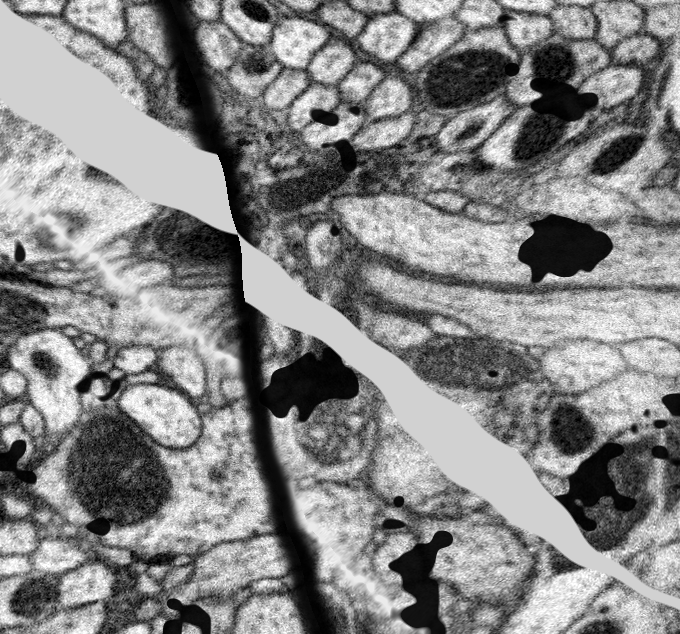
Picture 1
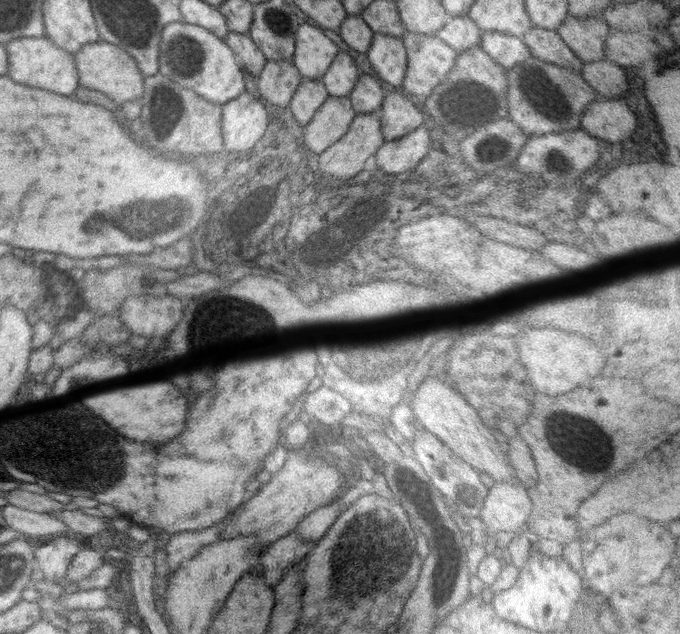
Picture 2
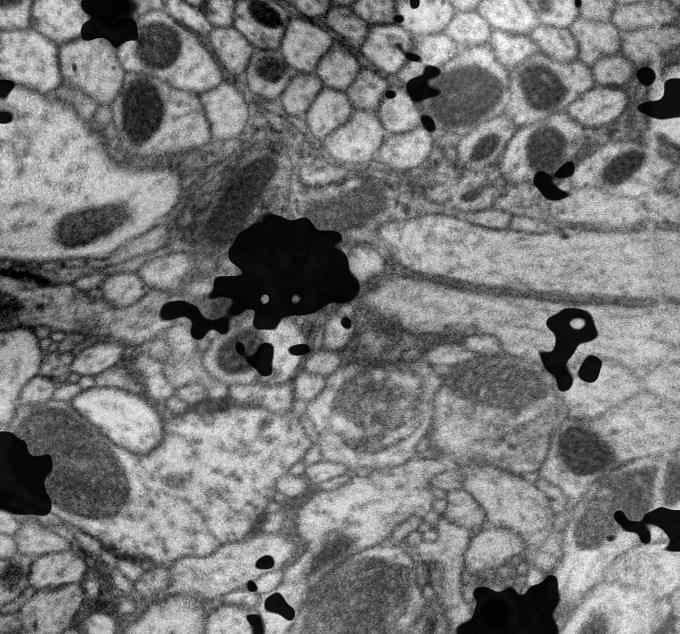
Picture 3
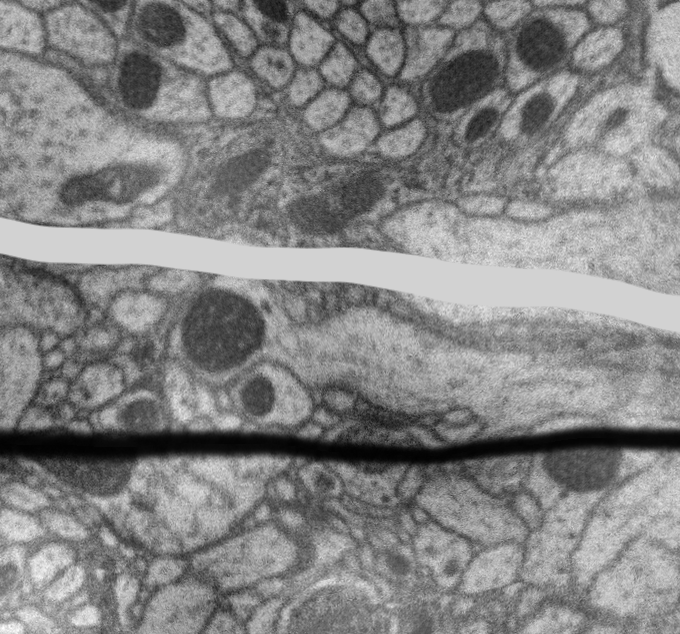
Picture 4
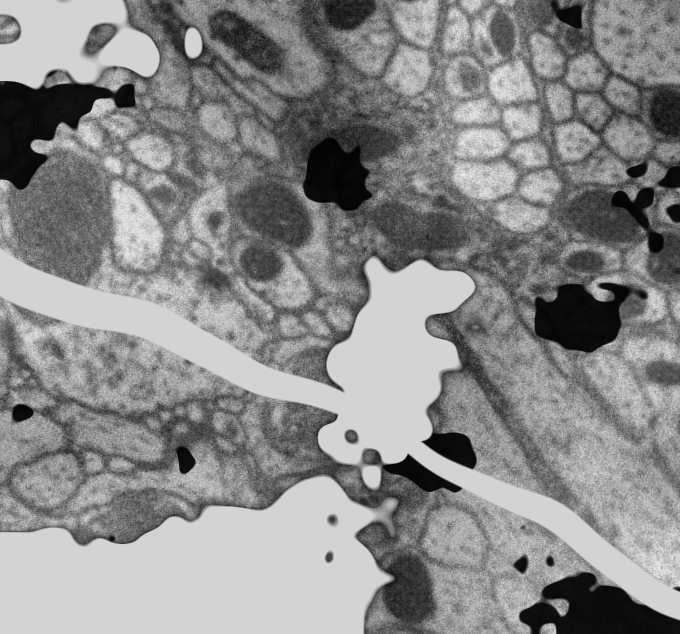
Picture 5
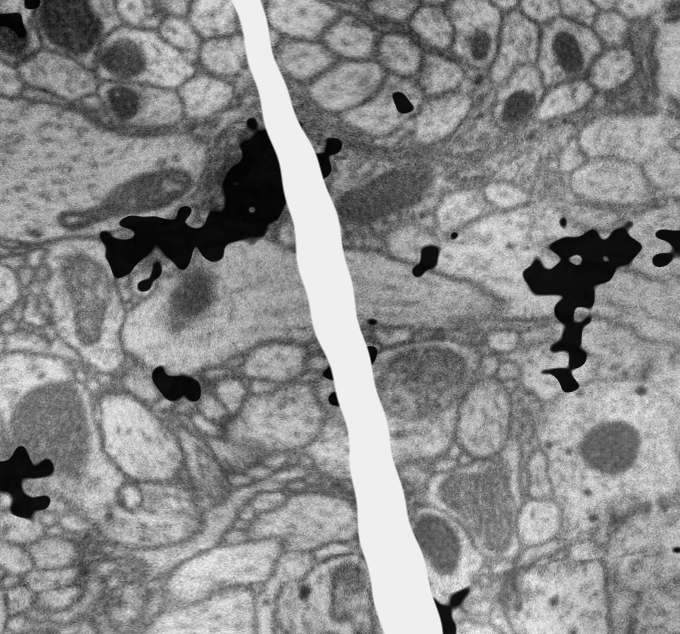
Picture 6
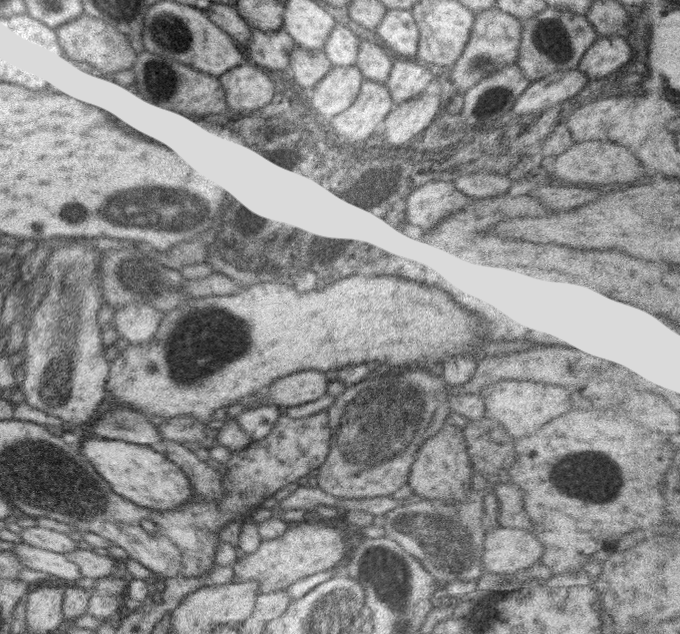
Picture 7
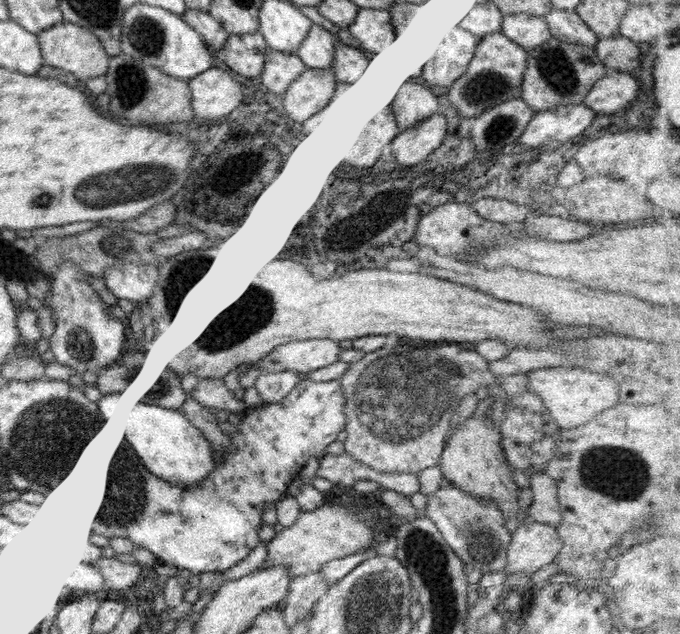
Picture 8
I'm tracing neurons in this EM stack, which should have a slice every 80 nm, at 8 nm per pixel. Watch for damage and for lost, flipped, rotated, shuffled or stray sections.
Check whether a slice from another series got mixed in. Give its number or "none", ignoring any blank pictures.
none

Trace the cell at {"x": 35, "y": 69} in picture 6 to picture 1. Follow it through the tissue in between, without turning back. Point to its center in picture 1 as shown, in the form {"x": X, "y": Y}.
{"x": 154, "y": 30}

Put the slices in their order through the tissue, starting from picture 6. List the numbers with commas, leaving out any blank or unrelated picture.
6, 7, 8, 2, 4, 5, 3, 1

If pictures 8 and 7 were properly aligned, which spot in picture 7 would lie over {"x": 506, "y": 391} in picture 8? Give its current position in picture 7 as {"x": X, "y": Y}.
{"x": 468, "y": 412}

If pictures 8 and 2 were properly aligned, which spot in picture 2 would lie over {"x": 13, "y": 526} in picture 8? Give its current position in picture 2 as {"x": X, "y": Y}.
{"x": 34, "y": 514}

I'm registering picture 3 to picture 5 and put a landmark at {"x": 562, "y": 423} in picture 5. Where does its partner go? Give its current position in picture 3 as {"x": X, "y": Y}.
{"x": 582, "y": 261}

